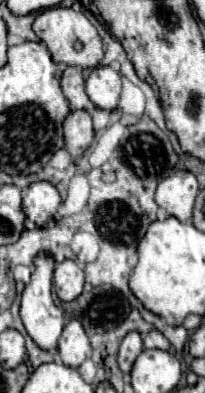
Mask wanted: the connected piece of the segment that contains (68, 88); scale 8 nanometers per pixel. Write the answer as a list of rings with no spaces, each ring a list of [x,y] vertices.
[[[66,67],[62,73],[62,93],[66,95],[66,99],[70,101],[70,109],[86,109],[92,111],[94,105],[88,99],[86,91],[84,91],[84,77],[82,77],[82,69],[80,67]]]

